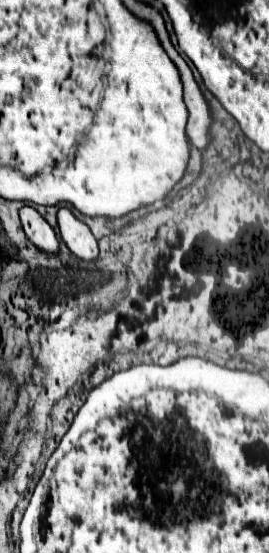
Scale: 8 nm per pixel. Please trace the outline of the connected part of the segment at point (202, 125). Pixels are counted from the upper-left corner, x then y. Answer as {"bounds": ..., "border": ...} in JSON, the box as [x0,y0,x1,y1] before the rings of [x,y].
{"bounds":[159,38,211,150],"border":[[[167,38],[167,42],[159,42],[163,46],[163,50],[167,52],[167,56],[171,58],[171,62],[175,62],[179,74],[181,74],[181,82],[183,82],[183,100],[185,106],[189,110],[189,120],[187,120],[187,138],[189,142],[199,148],[205,150],[205,146],[209,144],[209,124],[211,124],[211,114],[209,114],[209,106],[189,70],[189,66],[185,64],[185,60],[175,52],[171,40]]]}

